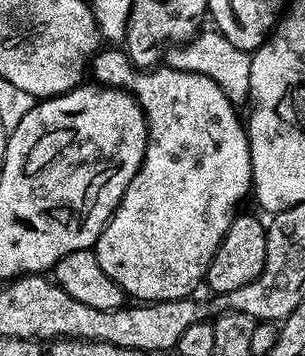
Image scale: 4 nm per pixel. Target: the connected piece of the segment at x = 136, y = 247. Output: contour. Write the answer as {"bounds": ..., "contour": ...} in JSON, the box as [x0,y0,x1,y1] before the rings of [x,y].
{"bounds":[89,46,252,302],"contour":[[[107,46],[94,53],[93,59],[89,64],[89,72],[90,75],[95,75],[92,76],[94,83],[102,84],[104,88],[121,88],[134,96],[136,102],[141,106],[141,110],[147,115],[147,149],[137,174],[129,182],[121,202],[116,206],[113,215],[111,215],[111,221],[104,226],[103,233],[97,238],[93,251],[97,262],[101,262],[101,270],[105,274],[109,274],[109,278],[113,278],[113,282],[117,282],[117,286],[121,286],[121,290],[128,297],[135,296],[131,298],[139,302],[181,300],[190,297],[194,293],[191,291],[198,284],[202,285],[204,283],[209,270],[209,262],[213,262],[213,254],[217,254],[217,246],[221,246],[221,238],[225,238],[225,230],[229,230],[229,226],[234,222],[237,213],[240,211],[239,203],[246,196],[248,199],[249,193],[252,191],[251,151],[247,140],[247,129],[241,116],[239,120],[238,114],[235,113],[235,110],[237,110],[236,105],[231,102],[221,86],[213,78],[206,77],[205,74],[182,72],[166,66],[156,66],[150,70],[140,71],[131,63],[126,51],[119,49],[118,52],[115,48],[118,47]]]}

